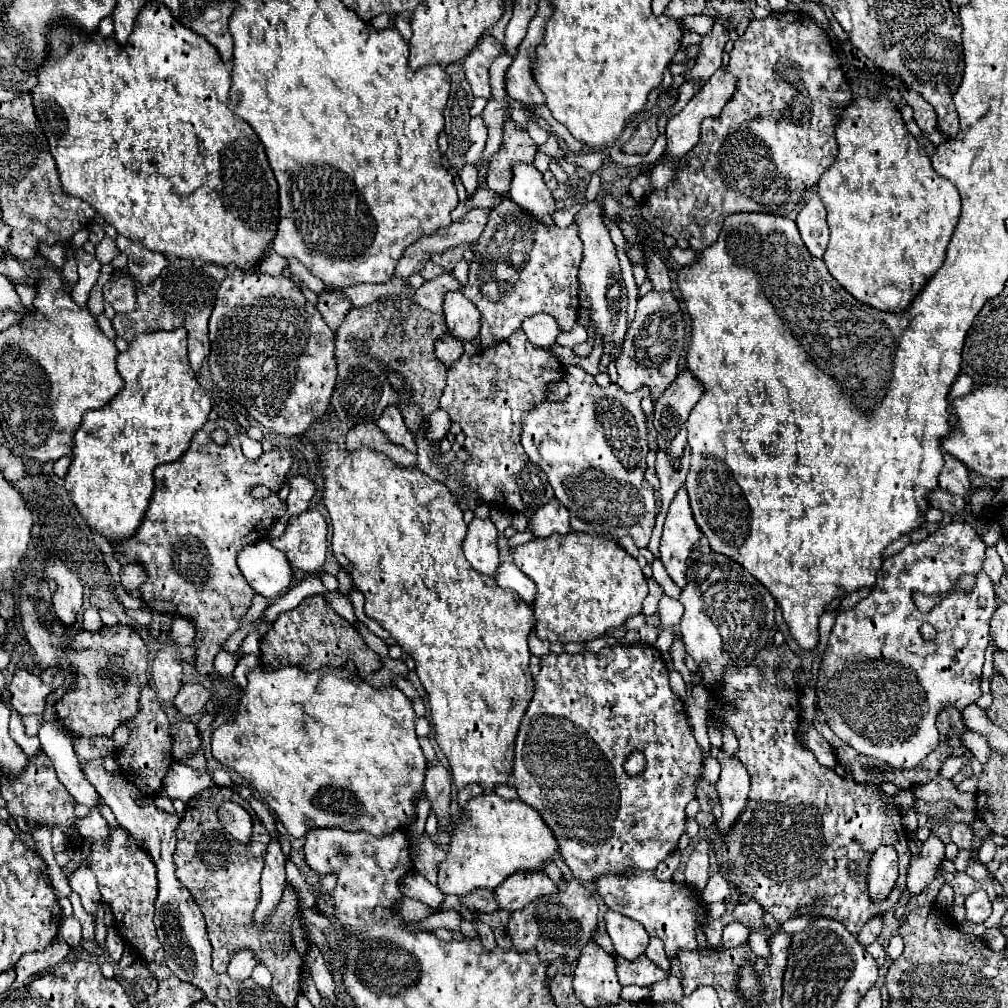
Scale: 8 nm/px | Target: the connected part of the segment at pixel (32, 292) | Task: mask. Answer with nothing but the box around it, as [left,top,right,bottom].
[16,285,36,309]

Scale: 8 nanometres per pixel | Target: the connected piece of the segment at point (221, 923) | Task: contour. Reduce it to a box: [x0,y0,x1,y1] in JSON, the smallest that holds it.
[176,787,310,1007]

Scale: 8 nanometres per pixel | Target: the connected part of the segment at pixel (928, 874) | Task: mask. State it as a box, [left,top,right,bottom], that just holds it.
[906,833,944,897]

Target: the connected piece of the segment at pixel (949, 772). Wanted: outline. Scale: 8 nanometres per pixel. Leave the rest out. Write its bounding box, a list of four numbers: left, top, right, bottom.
[940,749,972,779]

